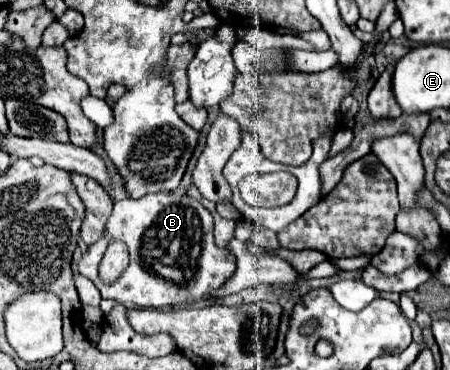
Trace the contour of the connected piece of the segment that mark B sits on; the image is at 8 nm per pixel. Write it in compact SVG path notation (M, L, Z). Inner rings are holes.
M149 193L141 199L121 199L115 203L107 223L107 233L83 253L79 261L79 273L89 277L103 299L117 303L135 303L137 307L161 309L191 301L201 301L211 291L219 289L237 269L235 255L217 247L213 239L211 213L189 195L173 193ZM109 239L127 243L131 263L115 283L103 283L99 277L99 264L106 252ZM169 265L179 269L179 275L171 275Z

